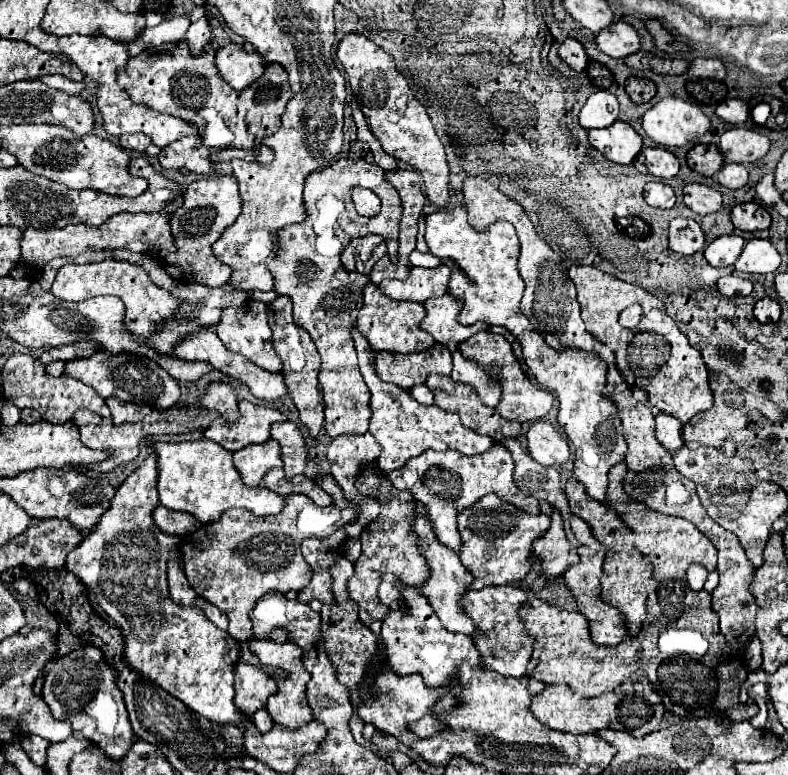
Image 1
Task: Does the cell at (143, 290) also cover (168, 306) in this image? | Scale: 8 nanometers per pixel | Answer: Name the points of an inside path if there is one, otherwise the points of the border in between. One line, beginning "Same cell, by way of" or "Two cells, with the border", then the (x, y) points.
Same cell, by way of (146, 299), (154, 305)

